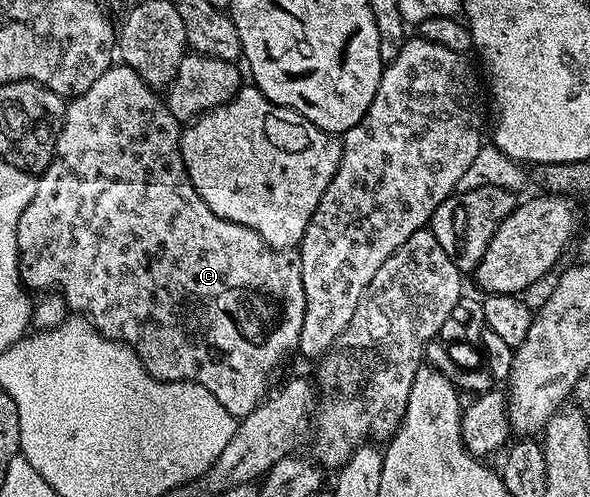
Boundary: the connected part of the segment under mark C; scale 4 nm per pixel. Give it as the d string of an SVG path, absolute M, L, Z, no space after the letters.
M123 62L113 63L90 86L90 90L86 90L80 96L71 97L67 101L64 109L64 121L56 139L54 158L50 162L50 166L46 166L46 170L39 173L36 181L36 189L34 190L34 198L30 198L30 206L26 206L26 210L22 210L22 218L18 218L16 248L20 252L20 283L28 290L33 290L32 288L38 288L37 290L55 289L55 291L64 296L65 302L73 313L79 314L83 319L90 321L102 335L108 336L112 340L118 340L121 344L127 344L129 348L132 348L138 354L138 358L143 362L144 368L152 375L153 379L159 381L192 380L196 384L206 386L206 390L210 390L210 394L214 394L214 398L218 398L218 402L222 402L222 406L226 406L226 410L231 416L243 418L259 407L261 401L265 399L266 393L269 391L269 389L267 390L268 379L271 378L272 371L283 362L284 355L287 352L295 353L297 351L300 343L300 335L302 334L302 322L306 314L306 290L302 290L302 262L300 261L299 251L290 248L271 248L254 230L250 230L238 222L230 222L226 218L218 218L218 214L214 214L214 210L210 210L210 206L206 206L206 202L202 202L202 198L198 194L198 190L194 190L194 186L186 174L186 166L182 162L182 154L180 153L181 131L181 121L176 120L174 114L170 114L170 110L168 109L167 103L162 99L161 93L157 89L150 87L134 69L126 66Z

